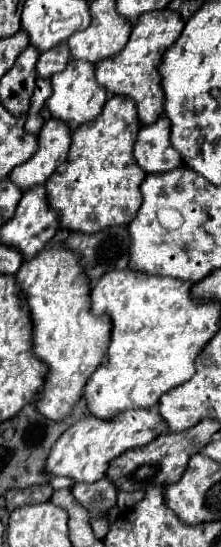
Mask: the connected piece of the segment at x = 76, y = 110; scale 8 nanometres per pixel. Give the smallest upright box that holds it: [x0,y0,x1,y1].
[46,60,108,130]

